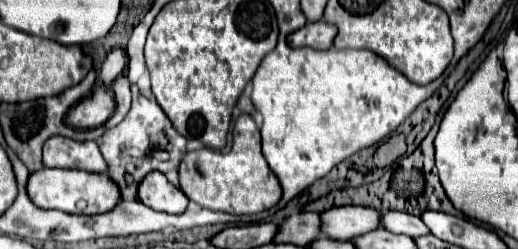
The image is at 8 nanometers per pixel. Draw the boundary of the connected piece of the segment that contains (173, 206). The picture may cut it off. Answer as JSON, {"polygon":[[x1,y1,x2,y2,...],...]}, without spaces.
{"polygon":[[153,171,151,175,147,175,147,179,143,179,143,183,139,183,137,199,155,211,175,213,175,215,183,213,189,203,183,191,173,183,169,183,167,177,159,171]]}

